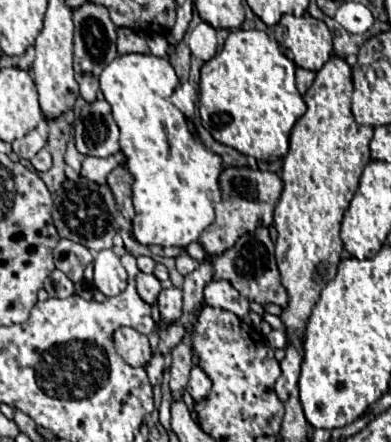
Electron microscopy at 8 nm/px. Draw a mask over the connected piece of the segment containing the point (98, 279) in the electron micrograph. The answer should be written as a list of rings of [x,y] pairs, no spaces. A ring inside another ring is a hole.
[[[101,250],[95,254],[93,284],[105,296],[117,296],[127,288],[127,272],[113,250]]]

